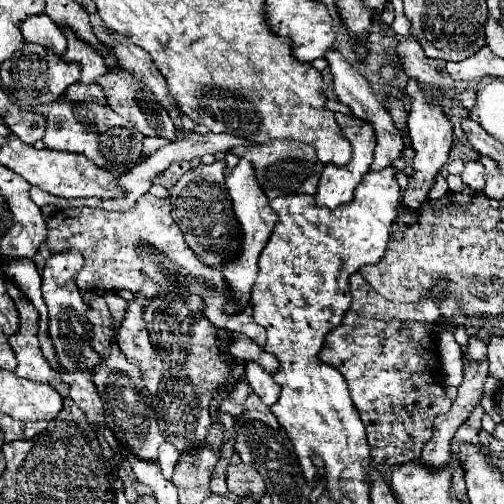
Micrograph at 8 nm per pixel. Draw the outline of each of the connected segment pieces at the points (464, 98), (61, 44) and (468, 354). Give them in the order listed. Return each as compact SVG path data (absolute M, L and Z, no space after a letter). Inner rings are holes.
M474 88L462 90L462 92L456 96L456 100L458 100L466 110L472 110L474 104L476 104L476 90L474 90Z
M46 14L40 16L30 16L20 24L20 30L28 42L42 44L44 48L54 50L60 58L66 52L66 36L62 28Z
M470 336L468 344L464 346L464 358L468 362L482 362L486 360L486 342L480 336Z

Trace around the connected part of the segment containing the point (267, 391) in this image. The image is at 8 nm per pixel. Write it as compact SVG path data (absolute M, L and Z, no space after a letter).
M248 362L244 364L244 376L246 376L246 382L252 386L252 390L264 400L266 406L272 406L278 400L280 386L272 380L268 372L264 372L264 368Z

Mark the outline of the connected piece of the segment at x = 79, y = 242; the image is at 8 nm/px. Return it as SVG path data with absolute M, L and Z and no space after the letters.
M144 194L142 198L138 198L134 208L126 212L68 208L64 210L64 214L56 214L46 220L46 244L52 256L66 252L66 248L76 248L84 254L84 268L76 276L78 288L96 288L102 292L130 290L132 294L136 294L144 282L170 282L174 286L180 284L180 288L198 294L204 300L204 316L216 328L246 334L248 338L264 346L266 332L252 320L250 304L246 304L240 312L234 314L224 312L224 304L228 304L228 290L222 272L202 264L194 256L192 248L184 240L182 230L172 220L170 210L170 198L156 198L152 194Z

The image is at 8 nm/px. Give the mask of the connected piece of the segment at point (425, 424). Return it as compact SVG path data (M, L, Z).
M356 272L350 276L352 306L346 312L342 326L334 328L320 352L324 364L334 366L348 382L354 406L366 426L370 456L376 464L402 466L418 460L422 446L432 436L432 422L438 414L450 410L452 400L444 392L444 374L438 354L438 338L432 336L432 324L440 318L438 304L432 298L420 298L416 304L394 304L374 292L368 282Z

